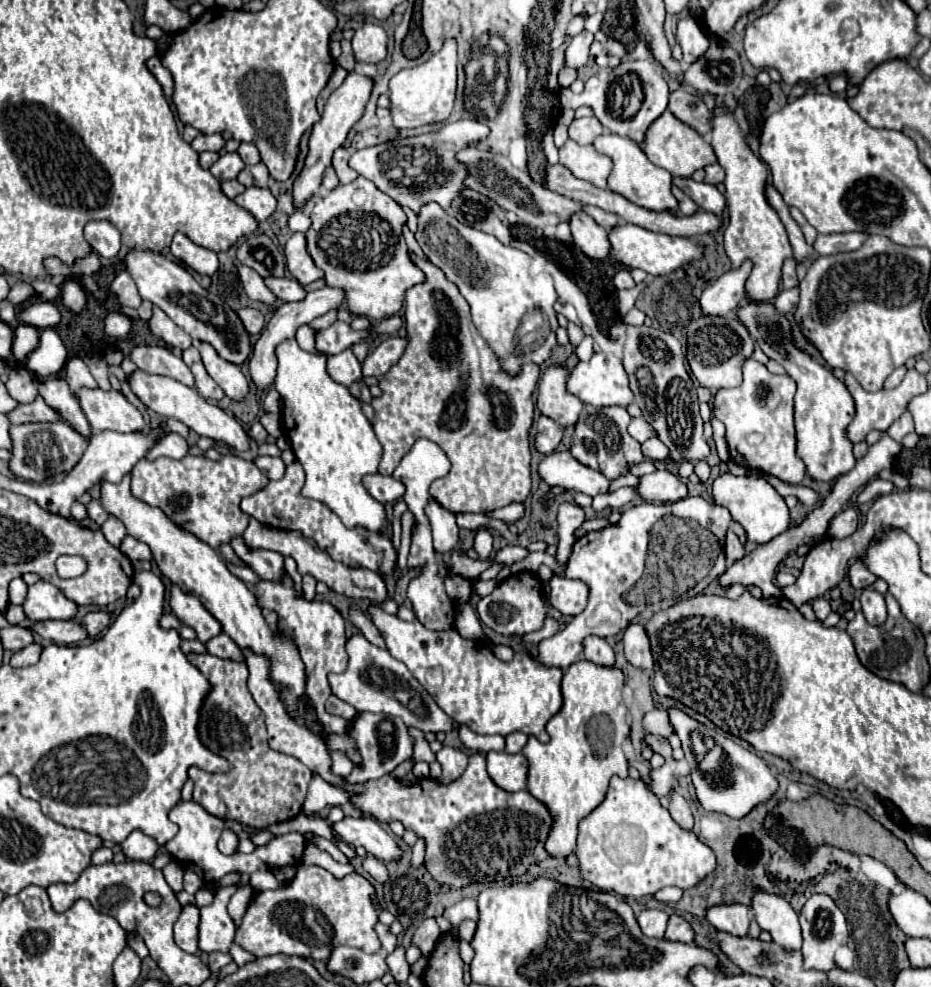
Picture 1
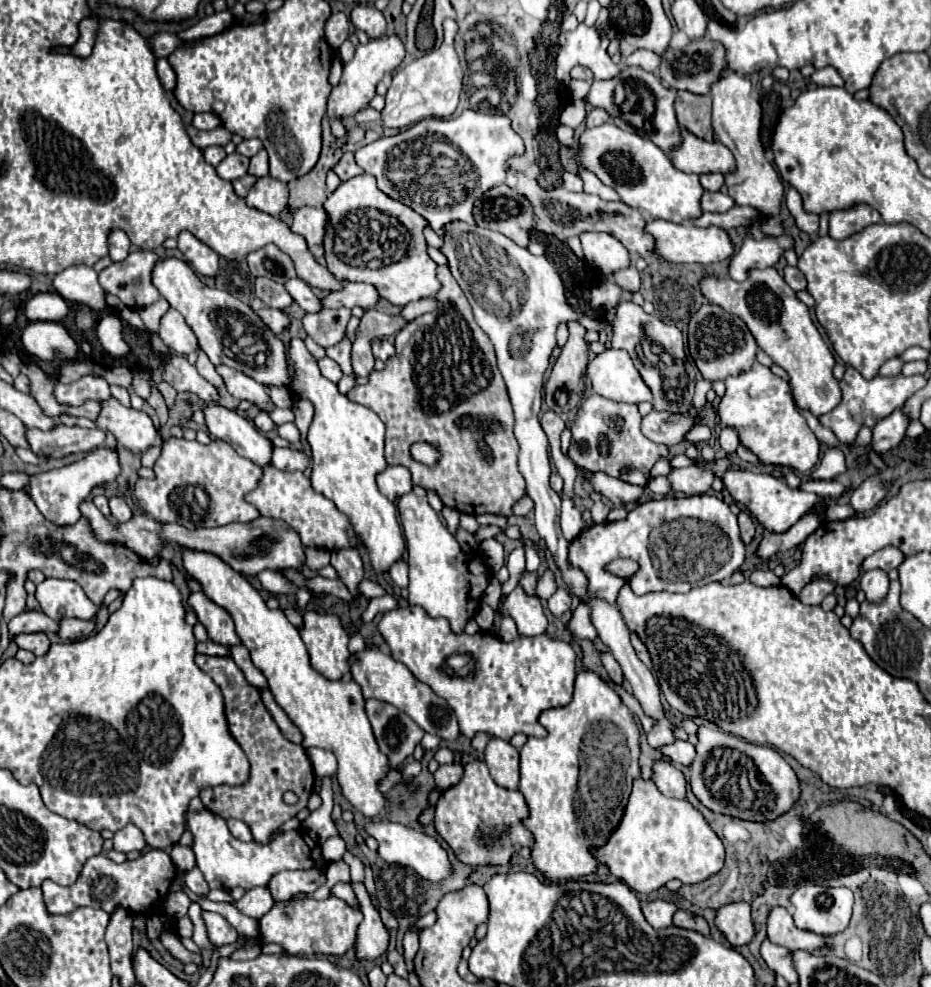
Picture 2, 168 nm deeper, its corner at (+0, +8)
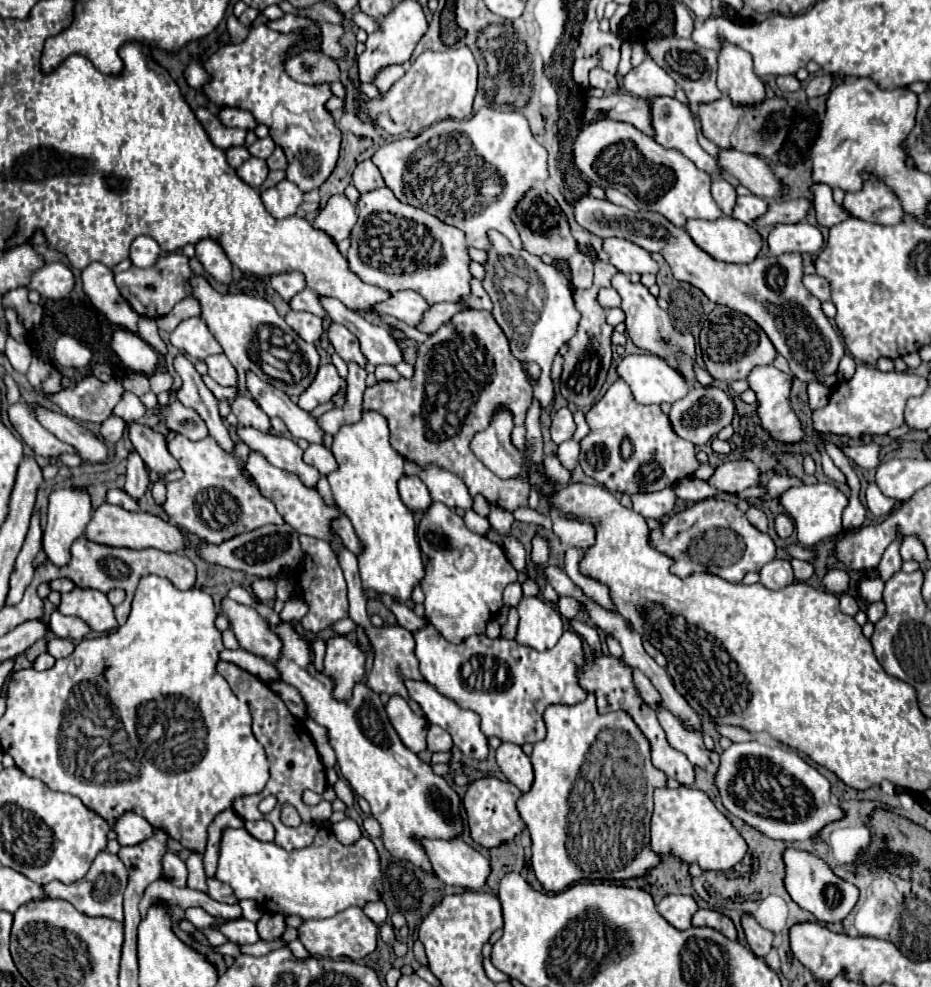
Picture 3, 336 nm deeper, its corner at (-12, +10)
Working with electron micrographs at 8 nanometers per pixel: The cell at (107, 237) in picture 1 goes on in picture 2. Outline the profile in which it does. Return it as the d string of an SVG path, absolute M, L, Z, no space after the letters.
M120 229L112 231L110 237L108 237L108 247L110 247L112 261L124 261L128 257L128 253L130 253L130 245L132 243L130 243L130 239L128 239L128 235L124 231L120 231Z

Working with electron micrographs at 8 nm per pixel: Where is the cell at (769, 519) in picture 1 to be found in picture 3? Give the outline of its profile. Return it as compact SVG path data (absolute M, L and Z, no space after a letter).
M816 483L816 485L800 485L800 487L790 487L778 497L780 505L784 511L792 517L798 541L806 547L812 547L814 543L838 535L842 527L842 511L848 505L848 497L834 485L830 483Z

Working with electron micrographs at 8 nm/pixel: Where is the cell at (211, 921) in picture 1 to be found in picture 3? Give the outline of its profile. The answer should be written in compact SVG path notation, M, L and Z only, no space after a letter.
M246 919L226 921L220 925L220 931L232 941L232 943L256 943L260 937L256 933L256 925Z

